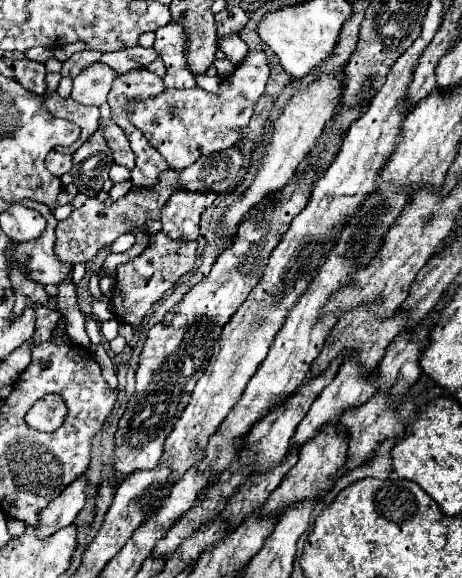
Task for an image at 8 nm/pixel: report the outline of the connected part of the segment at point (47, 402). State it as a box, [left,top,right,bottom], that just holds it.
[26,394,66,432]

